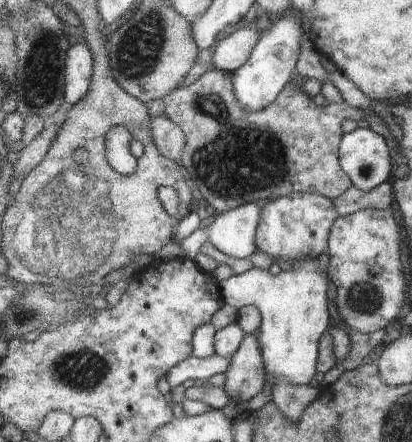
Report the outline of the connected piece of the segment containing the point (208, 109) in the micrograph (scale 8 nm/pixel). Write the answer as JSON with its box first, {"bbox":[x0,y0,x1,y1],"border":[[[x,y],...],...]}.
{"bbox":[163,69,380,214],"border":[[[231,69],[209,70],[200,78],[197,78],[194,82],[185,84],[180,88],[170,91],[163,98],[163,105],[165,105],[163,114],[165,114],[173,123],[176,123],[176,125],[180,127],[180,130],[183,132],[185,138],[185,145],[183,146],[180,161],[178,163],[181,165],[185,173],[189,173],[189,177],[195,181],[195,185],[197,185],[199,191],[201,191],[204,201],[211,205],[217,213],[222,214],[226,211],[233,210],[234,207],[237,207],[242,203],[269,201],[293,192],[320,193],[321,195],[327,196],[333,200],[336,197],[339,197],[339,195],[341,195],[344,191],[347,191],[347,188],[352,186],[350,177],[343,171],[343,168],[339,165],[338,160],[338,149],[342,135],[344,134],[343,129],[341,128],[341,123],[343,123],[345,119],[352,119],[356,121],[363,119],[367,121],[368,117],[372,117],[372,113],[374,113],[373,116],[375,117],[380,117],[380,114],[373,112],[368,108],[353,108],[344,101],[330,103],[324,108],[317,106],[313,102],[313,98],[308,96],[304,91],[301,91],[300,85],[304,79],[305,77],[301,77],[301,75],[293,77],[293,79],[291,79],[291,81],[287,83],[287,85],[280,91],[280,94],[277,95],[275,101],[258,112],[247,112],[238,102],[238,99],[234,95],[233,91],[233,72]]]}

